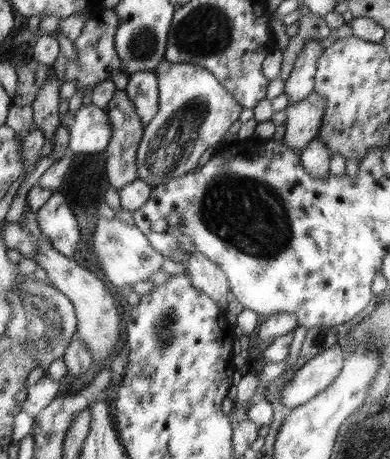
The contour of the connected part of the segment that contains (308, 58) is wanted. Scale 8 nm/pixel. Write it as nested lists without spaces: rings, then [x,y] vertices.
[[[311,39],[305,43],[289,78],[285,80],[284,93],[289,99],[289,105],[301,103],[314,92],[317,60],[321,54],[323,54],[323,47],[321,47],[320,40]]]

